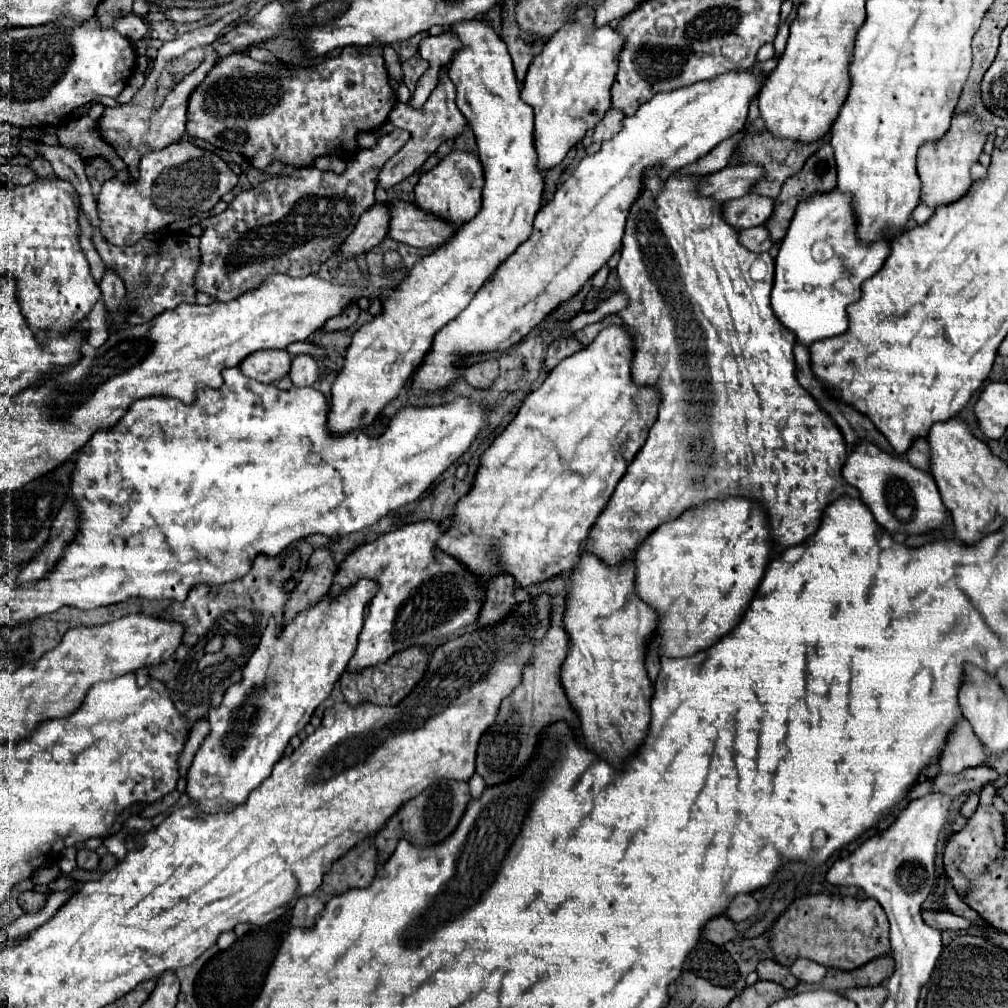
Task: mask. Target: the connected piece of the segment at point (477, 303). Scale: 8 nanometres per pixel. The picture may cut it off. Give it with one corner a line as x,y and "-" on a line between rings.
754,64
746,70
722,72
712,80
656,94
650,102
644,102
634,116
624,118
620,132
610,140
604,140
602,148
596,154
582,158
572,176
556,190
552,202
548,202
536,214
532,236
524,244
520,244
520,248
516,248
516,252
508,256
504,264
500,264
500,268
494,272
494,278
476,292
472,302
436,334
430,354
414,376
414,390
442,390
458,376
454,364
456,356
508,350
534,326
538,326
560,302
572,298
588,282
588,278
594,276
610,260
610,256
620,250
626,216
630,204
640,196
640,176
644,174
644,170
650,166
660,166
662,176
666,178
674,170
700,160
722,140
742,130
750,102
760,92
764,80
766,72
760,68
760,64

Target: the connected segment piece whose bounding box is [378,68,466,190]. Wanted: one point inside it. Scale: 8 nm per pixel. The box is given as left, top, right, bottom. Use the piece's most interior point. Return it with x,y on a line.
440,119

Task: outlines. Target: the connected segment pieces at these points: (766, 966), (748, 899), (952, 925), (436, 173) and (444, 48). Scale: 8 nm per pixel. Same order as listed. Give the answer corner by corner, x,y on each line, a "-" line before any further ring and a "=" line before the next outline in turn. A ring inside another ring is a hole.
772,958
762,960
762,962
758,964
756,972
758,972
760,980
772,980
772,982
778,982
778,984
782,984
784,988
794,988
794,986
798,984
798,980
792,976
792,972
790,972
786,966
778,964
778,962
772,960
=
738,894
732,904
728,906
728,918
734,920
736,924
748,920
750,916
754,916
758,912
758,902
750,896
750,894
=
926,910
922,916
928,922
928,926
934,926
936,930
962,930
962,928
974,926
972,922
968,922
962,916
956,916
952,912
930,912
930,910
=
462,150
450,152
444,160
438,162
438,166
434,166
432,170
420,176
414,188
416,204
426,212
436,212
438,216
444,216
446,220
452,220
456,226
472,220
472,216
476,216
480,210
482,186
484,186
482,170
484,168
476,154
462,152
=
448,30
440,36
428,36
420,42
420,56
430,62
428,70
438,70
438,66
448,66
452,62
452,56
462,48
460,38

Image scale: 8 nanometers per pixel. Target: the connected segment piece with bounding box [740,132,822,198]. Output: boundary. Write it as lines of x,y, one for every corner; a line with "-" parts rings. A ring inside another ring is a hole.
768,132
754,136
750,142
740,144
742,162
758,162
766,168
766,178
754,186
756,194
776,198
782,190
782,184
800,172
806,158
812,156
822,142
818,144
792,144
790,140
774,140

